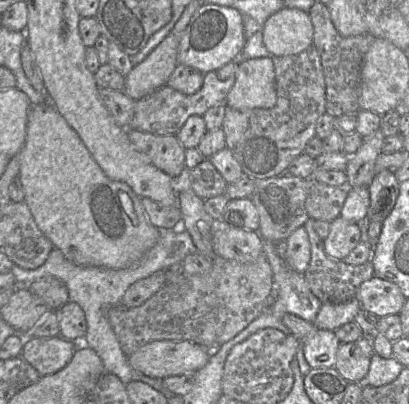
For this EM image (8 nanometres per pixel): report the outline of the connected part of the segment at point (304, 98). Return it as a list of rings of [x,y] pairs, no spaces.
[[[312,44],[303,52],[290,56],[272,57],[275,70],[277,101],[274,107],[236,110],[226,106],[221,129],[226,147],[240,164],[243,175],[262,180],[284,174],[291,162],[304,152],[305,146],[316,136],[316,125],[326,112],[326,86],[317,48]]]

